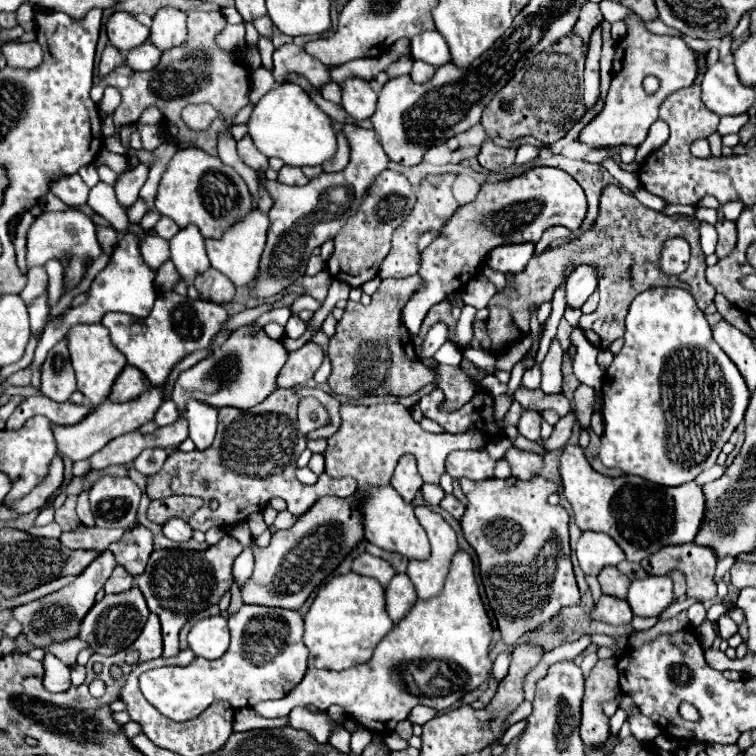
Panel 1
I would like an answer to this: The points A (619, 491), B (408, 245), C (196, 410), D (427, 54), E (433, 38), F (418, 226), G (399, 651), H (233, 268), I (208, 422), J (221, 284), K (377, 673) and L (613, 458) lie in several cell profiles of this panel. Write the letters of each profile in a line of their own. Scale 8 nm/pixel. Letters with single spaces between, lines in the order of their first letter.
A
B F
C I
D E
G K
H
J
L

